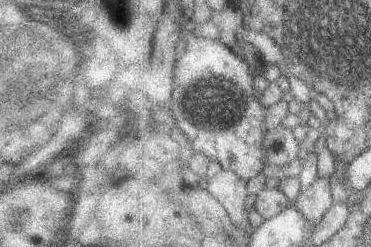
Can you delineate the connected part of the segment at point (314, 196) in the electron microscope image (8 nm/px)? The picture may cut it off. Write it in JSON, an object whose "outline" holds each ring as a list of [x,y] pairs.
{"outline":[[[319,176],[309,188],[303,188],[295,205],[310,223],[318,227],[335,202],[332,177],[320,178]]]}

